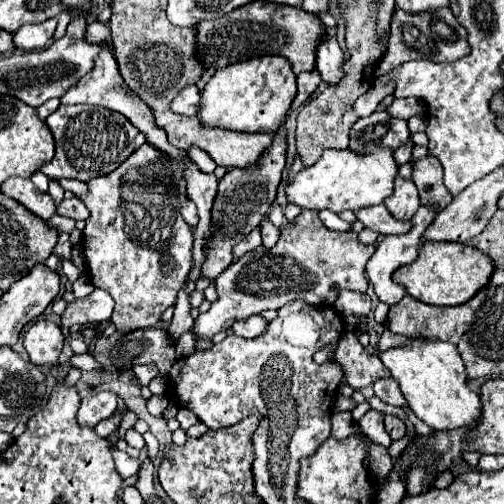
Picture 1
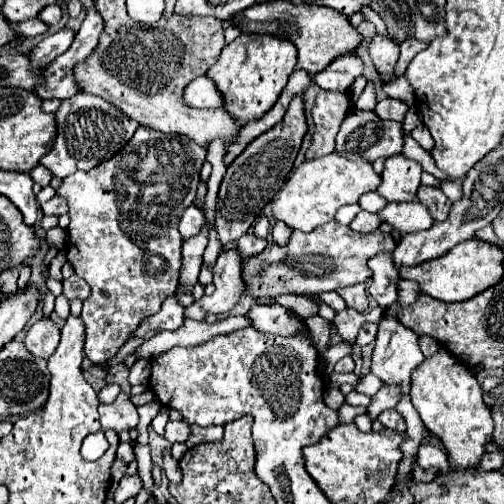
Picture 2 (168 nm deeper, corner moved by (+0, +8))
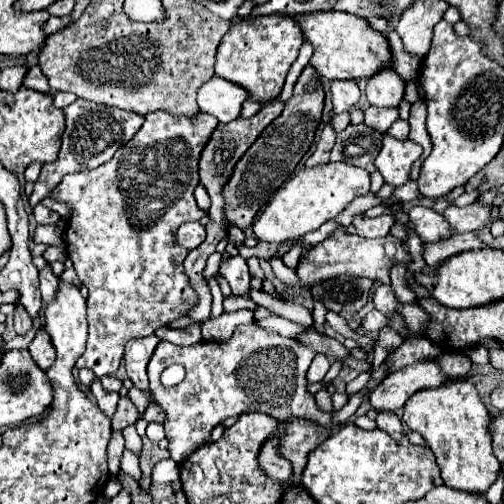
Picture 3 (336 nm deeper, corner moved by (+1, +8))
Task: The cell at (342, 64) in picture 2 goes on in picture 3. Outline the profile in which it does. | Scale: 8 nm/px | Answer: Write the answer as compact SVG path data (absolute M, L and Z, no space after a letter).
M333 80L331 96L333 96L335 114L343 110L351 110L359 100L359 86L355 80Z

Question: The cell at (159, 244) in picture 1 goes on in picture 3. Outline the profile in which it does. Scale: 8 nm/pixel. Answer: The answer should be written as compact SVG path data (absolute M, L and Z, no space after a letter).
M151 112L149 116L145 116L145 124L141 126L141 130L137 132L137 136L133 136L133 140L129 140L129 144L125 144L125 148L117 150L117 156L105 164L101 164L95 170L85 170L85 172L77 172L77 174L69 174L65 176L51 192L51 198L57 202L63 202L69 210L71 216L67 220L67 254L73 262L73 268L79 276L79 280L87 286L89 290L89 298L87 298L87 320L89 320L89 338L87 338L87 348L83 352L83 356L77 360L77 368L89 368L95 372L97 378L103 376L115 376L117 368L121 364L123 358L123 348L131 338L141 338L141 336L149 336L153 334L157 328L165 326L167 322L179 318L185 314L185 308L189 308L189 304L193 304L193 288L189 288L187 276L183 274L183 260L187 256L187 250L181 248L175 240L173 240L173 232L179 228L179 224L183 222L195 222L201 220L205 216L203 210L197 208L197 202L193 198L193 190L199 182L199 158L203 148L207 146L213 130L217 128L217 120L209 114L199 114L197 120L189 120L189 118L173 118L165 112Z

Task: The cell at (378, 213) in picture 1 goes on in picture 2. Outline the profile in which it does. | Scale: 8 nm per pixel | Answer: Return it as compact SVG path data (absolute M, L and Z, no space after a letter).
M390 202L378 216L392 224L400 234L410 234L410 232L422 232L434 224L434 218L426 210L424 204L416 202Z

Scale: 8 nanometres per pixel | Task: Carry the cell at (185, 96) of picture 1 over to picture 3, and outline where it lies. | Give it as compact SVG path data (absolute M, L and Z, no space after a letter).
M213 76L197 90L197 104L201 112L215 116L219 122L231 122L239 118L241 104L245 100L247 96L243 88L229 84L227 80L221 80L217 76Z

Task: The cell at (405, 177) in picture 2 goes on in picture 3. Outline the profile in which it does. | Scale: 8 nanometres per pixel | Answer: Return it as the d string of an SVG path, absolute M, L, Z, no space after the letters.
M385 134L381 154L375 158L375 166L393 188L403 186L409 180L413 162L423 154L423 148L411 140L397 140Z

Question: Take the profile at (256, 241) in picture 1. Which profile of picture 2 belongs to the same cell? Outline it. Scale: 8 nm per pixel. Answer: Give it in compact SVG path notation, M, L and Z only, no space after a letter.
M238 250L222 252L214 266L214 294L202 296L186 308L186 318L204 320L208 314L230 312L246 292L246 282L242 280L242 264Z

